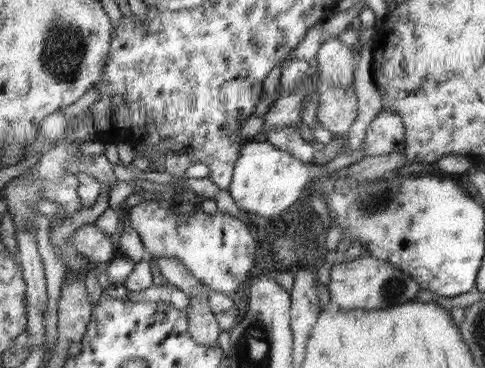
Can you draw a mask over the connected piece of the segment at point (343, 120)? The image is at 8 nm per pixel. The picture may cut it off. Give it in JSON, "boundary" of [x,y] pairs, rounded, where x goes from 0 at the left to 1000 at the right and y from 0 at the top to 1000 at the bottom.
{"boundary":[[[680,236],[660,250],[652,321],[687,364],[715,361],[738,315],[738,269],[726,236]]]}

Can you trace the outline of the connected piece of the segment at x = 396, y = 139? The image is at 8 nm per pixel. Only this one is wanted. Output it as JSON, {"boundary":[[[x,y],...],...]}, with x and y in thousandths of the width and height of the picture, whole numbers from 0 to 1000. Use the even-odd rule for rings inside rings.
{"boundary":[[[788,299],[757,345],[748,386],[751,424],[800,424],[831,413],[839,361],[825,310]]]}

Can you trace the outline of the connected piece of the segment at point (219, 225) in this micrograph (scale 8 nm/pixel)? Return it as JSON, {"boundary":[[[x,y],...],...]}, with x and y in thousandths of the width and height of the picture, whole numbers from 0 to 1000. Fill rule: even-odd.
{"boundary":[[[297,543],[274,560],[264,573],[268,609],[287,636],[299,679],[315,704],[361,704],[367,707],[396,750],[412,758],[437,791],[460,796],[464,804],[482,807],[495,783],[495,772],[515,745],[515,728],[524,723],[528,685],[528,647],[520,641],[507,603],[495,592],[482,592],[470,582],[445,573],[429,582],[416,573],[392,579],[388,590],[363,584],[359,554],[351,546]]]}

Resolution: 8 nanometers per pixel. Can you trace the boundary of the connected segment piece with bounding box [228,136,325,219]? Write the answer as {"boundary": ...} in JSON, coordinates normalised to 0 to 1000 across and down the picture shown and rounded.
{"boundary":[[[536,370],[513,380],[511,391],[495,402],[495,429],[487,432],[485,478],[476,486],[470,522],[495,571],[557,595],[598,565],[623,533],[627,514],[668,473],[668,454],[645,440],[627,443],[594,410],[571,405]]]}

